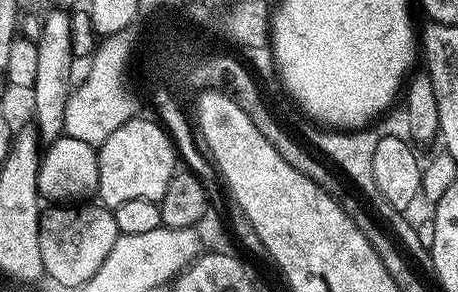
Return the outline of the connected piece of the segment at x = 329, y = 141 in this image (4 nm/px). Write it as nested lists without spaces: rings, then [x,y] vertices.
[[[317,129],[317,132],[313,135],[313,143],[318,147],[316,150],[320,152],[342,176],[345,174],[346,177],[369,198],[370,205],[368,204],[368,206],[375,212],[376,218],[381,221],[385,219],[386,224],[384,223],[384,226],[391,232],[392,238],[396,240],[410,256],[421,255],[424,251],[426,254],[427,247],[426,244],[425,247],[421,244],[420,233],[409,224],[408,218],[410,216],[405,213],[398,213],[377,190],[377,182],[375,181],[375,175],[373,173],[373,157],[375,155],[375,145],[377,144],[378,138],[378,132],[373,132],[373,129]]]

